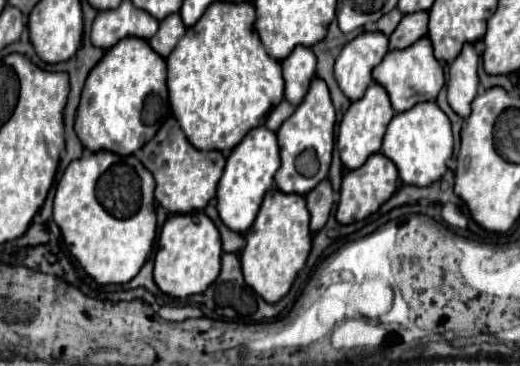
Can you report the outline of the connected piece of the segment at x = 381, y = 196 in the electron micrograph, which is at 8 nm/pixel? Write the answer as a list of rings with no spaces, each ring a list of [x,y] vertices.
[[[380,152],[372,154],[360,168],[346,172],[346,176],[342,180],[336,220],[340,224],[352,224],[352,222],[364,220],[366,216],[374,214],[396,192],[396,186],[398,186],[398,172],[396,172],[396,166],[392,164],[392,160],[388,160]]]

